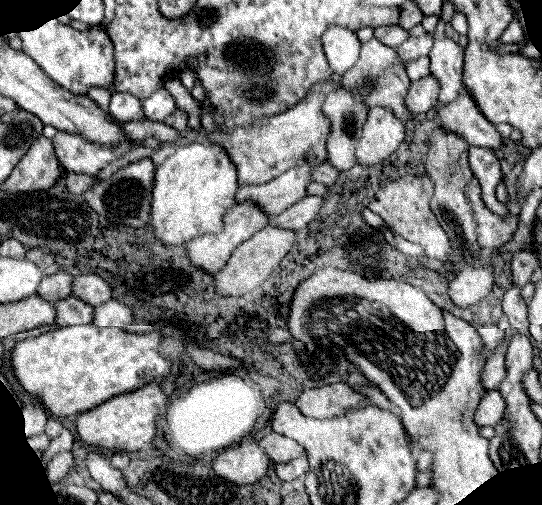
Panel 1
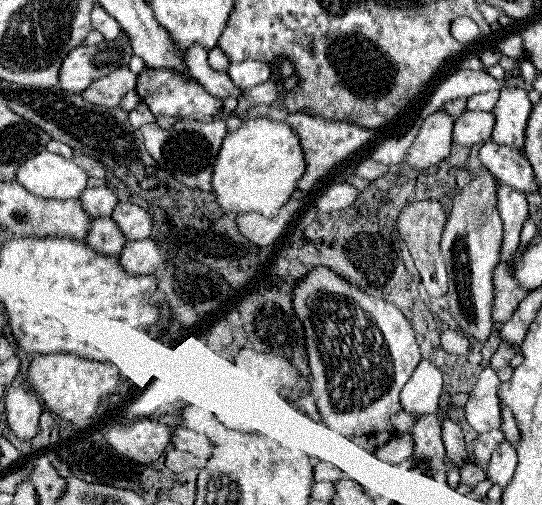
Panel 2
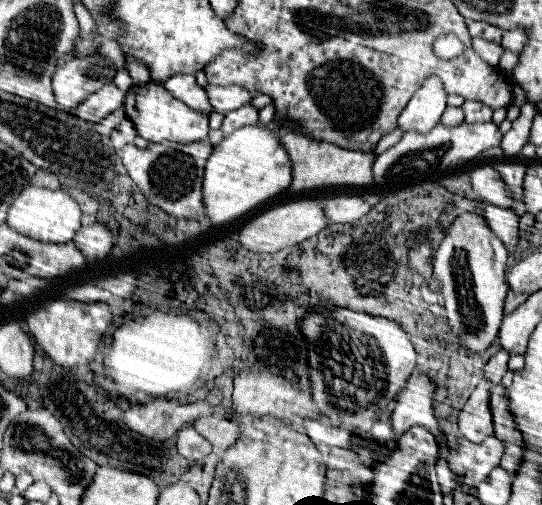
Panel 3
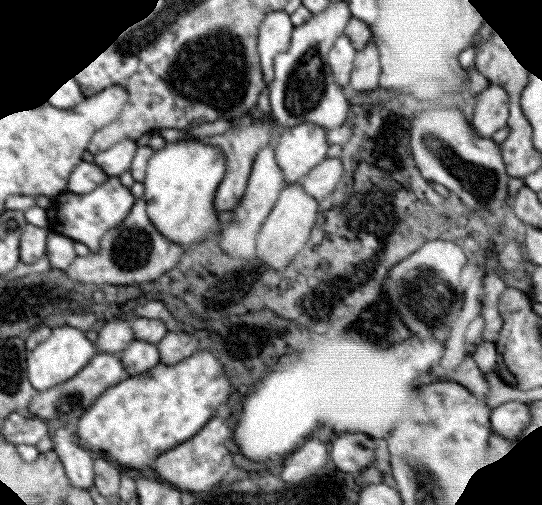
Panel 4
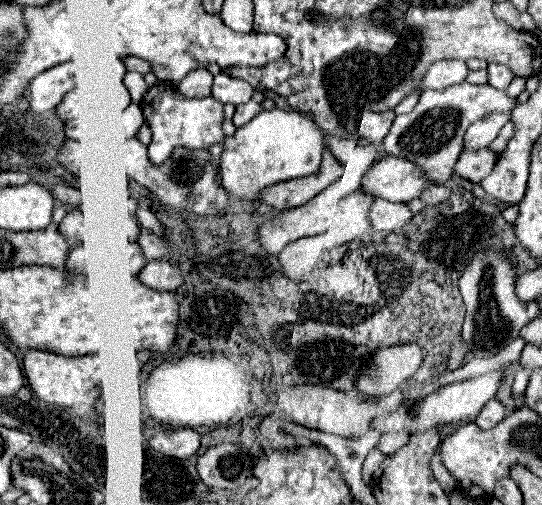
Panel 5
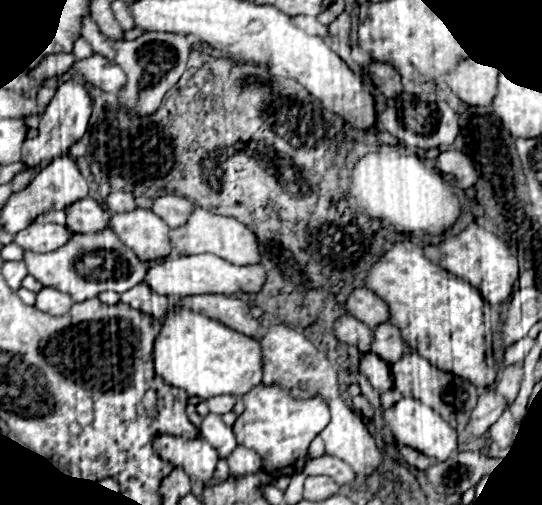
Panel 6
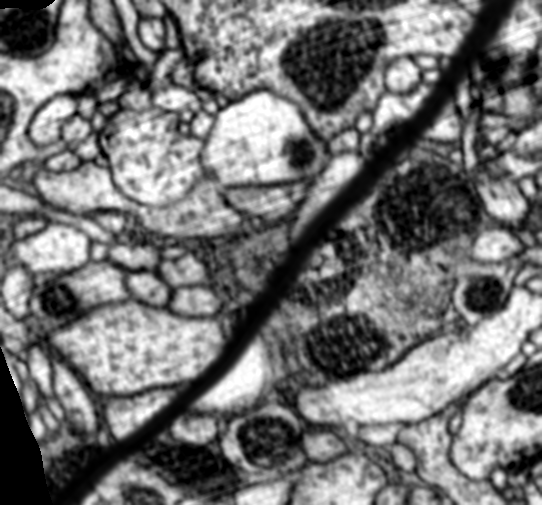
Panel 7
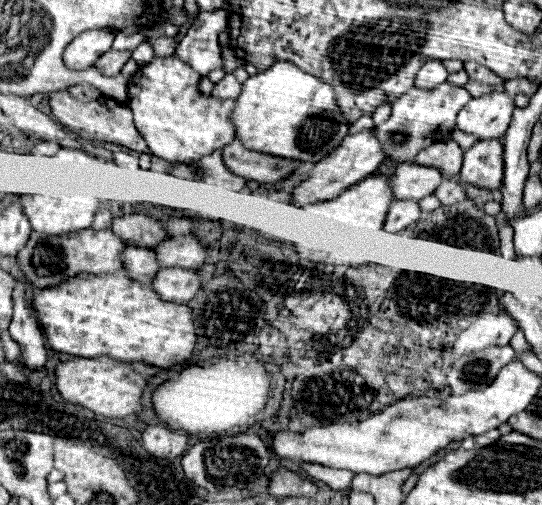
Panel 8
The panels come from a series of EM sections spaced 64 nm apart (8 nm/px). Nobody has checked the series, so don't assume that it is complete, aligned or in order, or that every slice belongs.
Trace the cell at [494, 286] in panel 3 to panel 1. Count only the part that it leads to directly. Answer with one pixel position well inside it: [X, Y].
[448, 164]

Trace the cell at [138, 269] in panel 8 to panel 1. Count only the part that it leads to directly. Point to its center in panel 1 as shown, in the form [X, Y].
[72, 313]

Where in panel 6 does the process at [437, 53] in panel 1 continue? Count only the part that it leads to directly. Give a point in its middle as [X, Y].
[64, 120]

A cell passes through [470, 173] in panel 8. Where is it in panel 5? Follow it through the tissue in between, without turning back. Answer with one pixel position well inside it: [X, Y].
[508, 181]

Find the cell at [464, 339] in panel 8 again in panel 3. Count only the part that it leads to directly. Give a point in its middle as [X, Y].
[533, 273]

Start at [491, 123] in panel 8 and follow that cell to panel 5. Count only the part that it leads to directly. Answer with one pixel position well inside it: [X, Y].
[480, 135]

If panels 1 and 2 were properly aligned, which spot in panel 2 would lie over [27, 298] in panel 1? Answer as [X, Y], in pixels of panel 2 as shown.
[59, 200]

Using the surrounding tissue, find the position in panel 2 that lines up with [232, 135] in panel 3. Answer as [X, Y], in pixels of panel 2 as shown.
[248, 115]

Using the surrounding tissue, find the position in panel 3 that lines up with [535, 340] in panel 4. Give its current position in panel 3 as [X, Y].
[408, 483]

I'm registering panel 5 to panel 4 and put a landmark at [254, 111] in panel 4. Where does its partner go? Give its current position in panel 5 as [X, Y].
[374, 119]

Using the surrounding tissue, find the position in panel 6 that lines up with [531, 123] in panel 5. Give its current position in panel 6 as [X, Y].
[13, 214]

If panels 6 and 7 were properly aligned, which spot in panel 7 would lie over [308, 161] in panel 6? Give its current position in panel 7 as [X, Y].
[292, 320]

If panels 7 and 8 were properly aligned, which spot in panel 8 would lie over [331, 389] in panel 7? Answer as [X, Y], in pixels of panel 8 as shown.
[304, 429]

